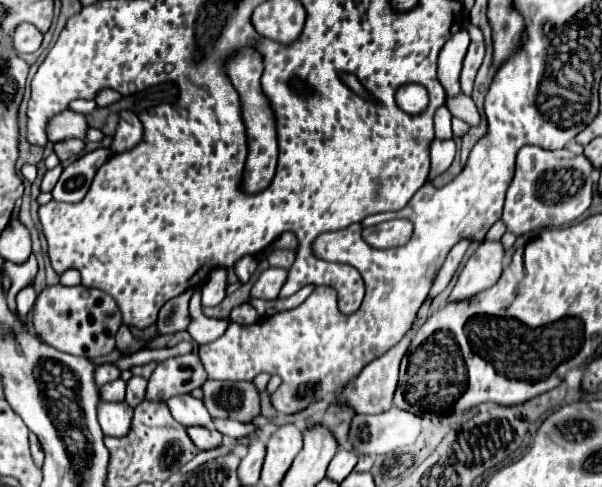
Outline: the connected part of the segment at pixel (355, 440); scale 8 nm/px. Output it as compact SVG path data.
M393 407L387 413L377 413L377 415L355 413L351 417L347 439L349 439L349 443L353 445L353 449L359 455L375 457L375 455L385 455L385 453L391 453L395 449L411 445L417 439L419 429L421 429L421 417L415 417L415 415L407 413L407 411L401 411L401 409Z

